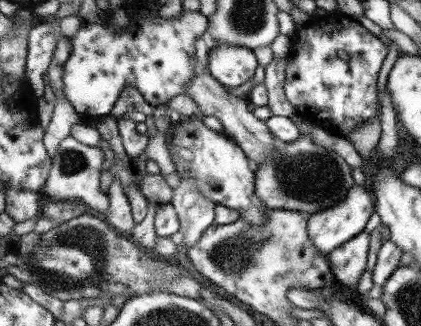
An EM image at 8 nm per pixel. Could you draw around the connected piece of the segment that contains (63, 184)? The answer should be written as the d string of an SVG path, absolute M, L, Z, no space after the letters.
M67 136L59 142L55 153L51 156L47 178L38 194L41 198L52 201L77 199L87 205L89 209L103 214L107 213L108 195L99 189L99 174L101 166L103 166L103 156L100 148L85 146Z

